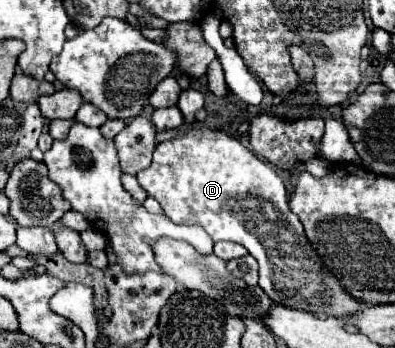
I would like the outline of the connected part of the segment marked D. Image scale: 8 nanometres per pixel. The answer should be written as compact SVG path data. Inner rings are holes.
M193 128L175 140L159 142L153 152L151 166L147 170L141 170L137 174L137 180L147 190L147 194L161 204L167 218L171 218L175 224L199 224L207 230L213 242L229 240L243 244L247 252L259 262L259 286L273 302L325 316L351 314L361 306L341 288L339 280L335 280L327 272L327 268L311 248L299 218L287 206L287 190L275 168L269 162L261 160L237 138L231 138L221 130ZM269 206L279 210L279 218L267 218L267 210L271 210Z

